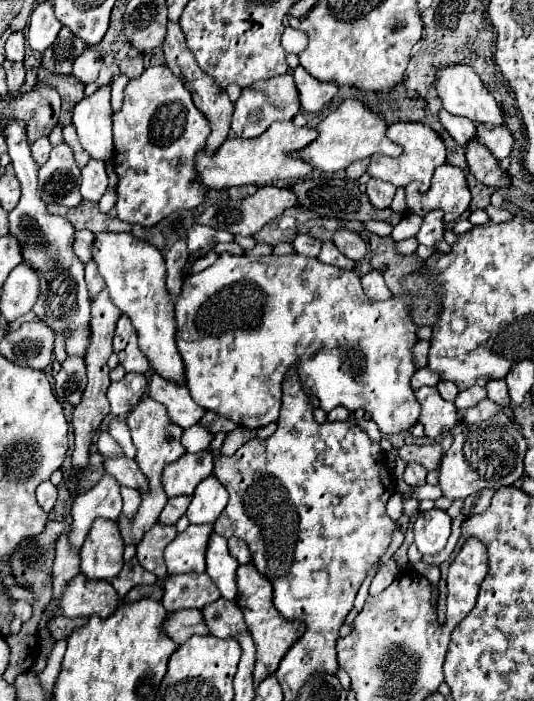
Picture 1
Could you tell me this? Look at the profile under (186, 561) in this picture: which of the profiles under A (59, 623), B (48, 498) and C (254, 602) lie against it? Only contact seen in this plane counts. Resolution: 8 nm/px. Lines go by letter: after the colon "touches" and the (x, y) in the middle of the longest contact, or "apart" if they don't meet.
A: apart
B: apart
C: apart

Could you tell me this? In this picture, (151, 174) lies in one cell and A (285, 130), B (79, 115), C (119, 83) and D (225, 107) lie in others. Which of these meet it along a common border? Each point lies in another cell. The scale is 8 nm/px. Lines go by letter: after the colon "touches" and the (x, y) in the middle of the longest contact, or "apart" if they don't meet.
A: touches (196, 170)
B: touches (112, 136)
C: touches (122, 98)
D: touches (192, 101)

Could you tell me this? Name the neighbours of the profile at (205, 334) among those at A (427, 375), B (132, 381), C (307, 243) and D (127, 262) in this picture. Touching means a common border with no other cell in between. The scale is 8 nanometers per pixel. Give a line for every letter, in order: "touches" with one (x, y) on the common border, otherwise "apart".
A: touches (410, 380)
B: apart
C: touches (304, 255)
D: touches (176, 344)

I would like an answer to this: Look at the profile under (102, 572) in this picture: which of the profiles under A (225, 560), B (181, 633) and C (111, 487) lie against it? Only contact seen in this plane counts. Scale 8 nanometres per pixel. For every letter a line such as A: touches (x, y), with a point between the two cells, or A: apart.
A: apart
B: apart
C: touches (90, 528)

